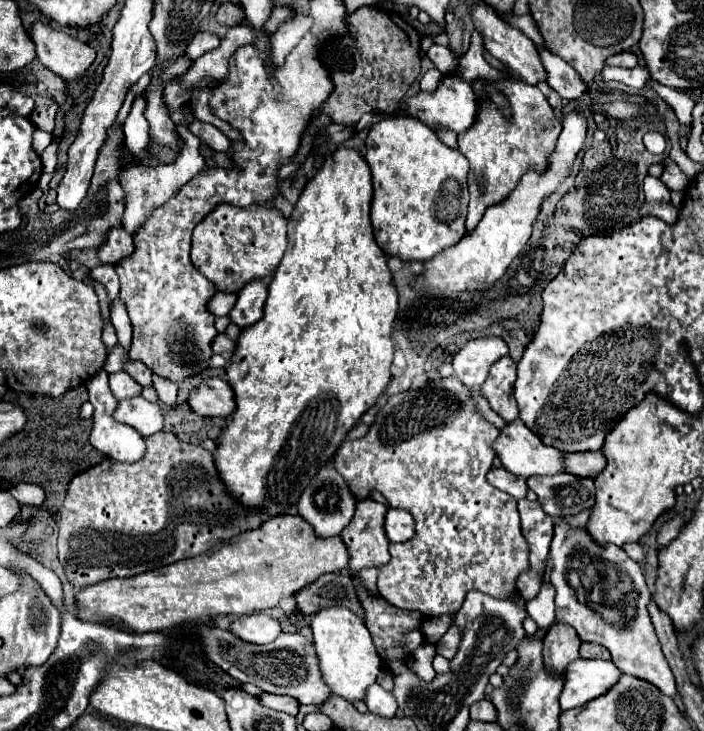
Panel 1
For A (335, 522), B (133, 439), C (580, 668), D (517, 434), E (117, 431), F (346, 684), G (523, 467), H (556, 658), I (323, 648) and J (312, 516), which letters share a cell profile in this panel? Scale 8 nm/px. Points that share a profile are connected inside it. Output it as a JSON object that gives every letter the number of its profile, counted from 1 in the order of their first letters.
{"A":1,"B":2,"C":3,"D":4,"E":2,"F":5,"G":4,"H":6,"I":5,"J":1}

